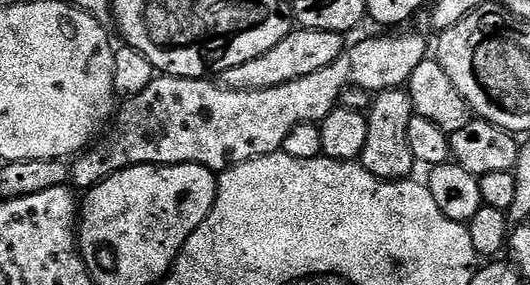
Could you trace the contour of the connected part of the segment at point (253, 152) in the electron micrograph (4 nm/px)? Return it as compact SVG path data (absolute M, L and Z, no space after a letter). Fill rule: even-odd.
M405 31L394 32L397 33L394 37L369 37L358 45L350 44L341 57L331 63L331 67L323 67L323 71L315 71L315 75L303 75L303 79L295 79L279 87L227 89L213 79L154 76L148 87L139 91L139 95L128 98L122 104L125 106L116 110L108 126L109 134L90 144L72 162L72 188L88 191L104 177L115 175L133 165L202 165L214 171L224 171L230 165L276 153L291 127L299 123L320 123L332 109L338 108L344 89L352 86L355 89L368 89L371 94L376 95L385 89L402 88L408 82L411 71L415 71L415 67L419 67L419 63L427 59L427 53L426 38L422 34L416 31L401 32Z

